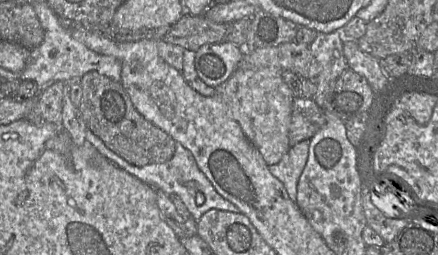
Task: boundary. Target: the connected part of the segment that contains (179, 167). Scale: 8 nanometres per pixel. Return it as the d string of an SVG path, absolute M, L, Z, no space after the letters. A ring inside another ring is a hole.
M86 130L86 140L90 142L103 156L110 161L117 163L120 169L133 175L142 182L148 184L155 190L160 189L166 194L177 194L183 201L191 217L198 221L200 217L210 209L225 210L229 212L240 212L239 208L233 203L223 198L214 188L212 183L206 177L206 175L199 169L197 163L188 149L182 144L176 142L174 155L170 160L164 163L151 163L144 166L135 166L126 162L119 155L110 150L102 140L97 137L91 130ZM200 192L204 195L204 202L202 205L196 204L196 193Z

